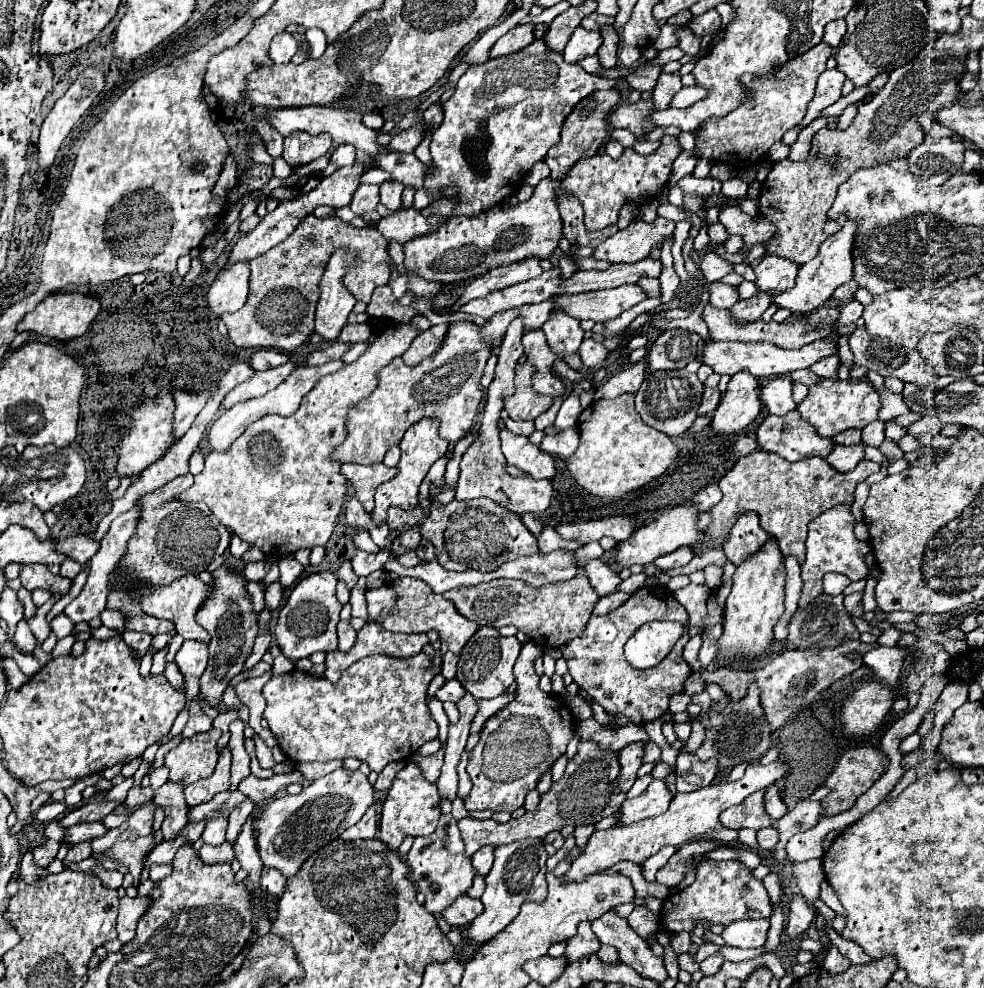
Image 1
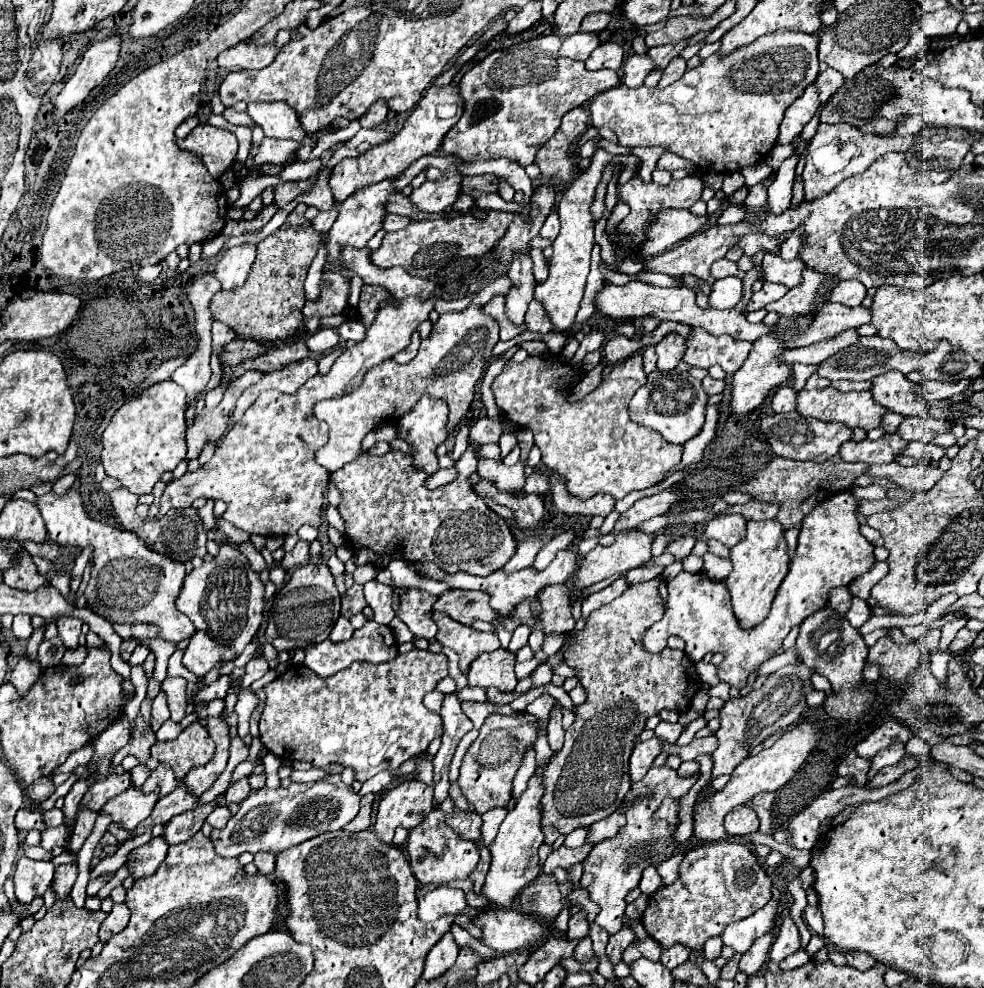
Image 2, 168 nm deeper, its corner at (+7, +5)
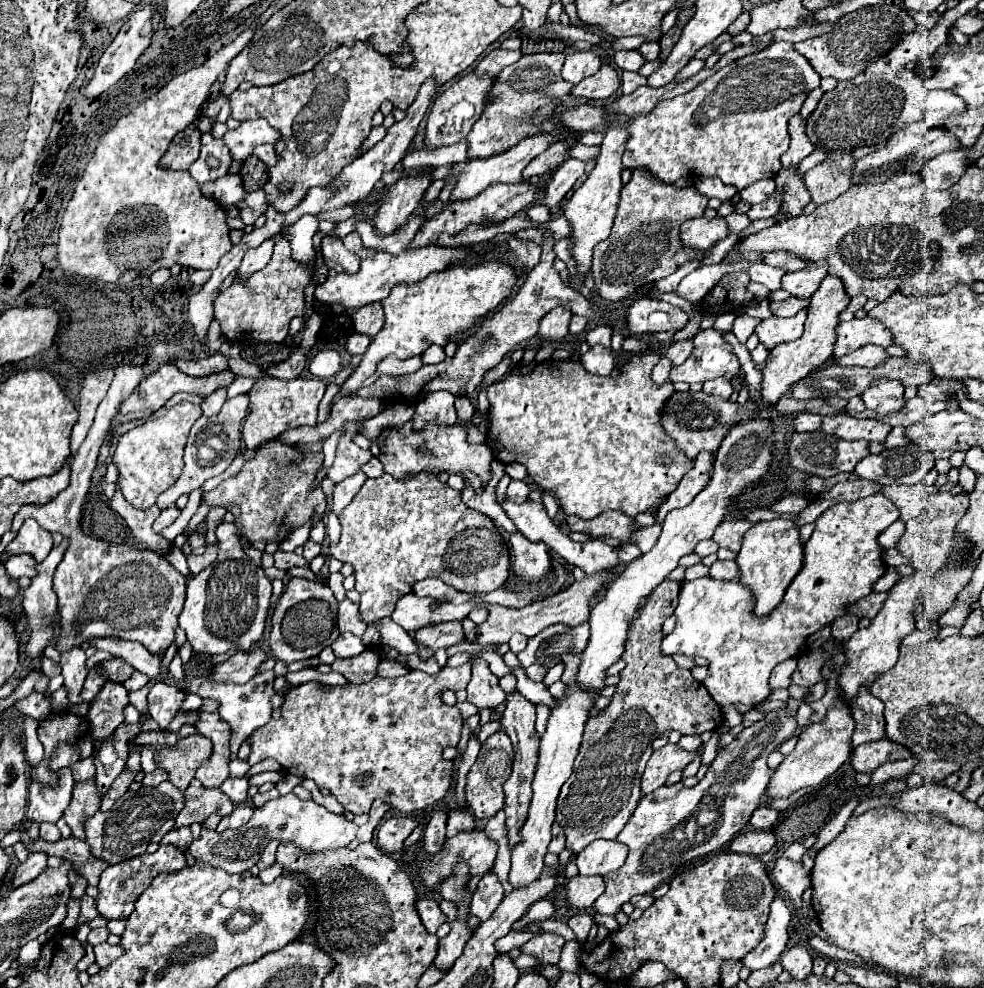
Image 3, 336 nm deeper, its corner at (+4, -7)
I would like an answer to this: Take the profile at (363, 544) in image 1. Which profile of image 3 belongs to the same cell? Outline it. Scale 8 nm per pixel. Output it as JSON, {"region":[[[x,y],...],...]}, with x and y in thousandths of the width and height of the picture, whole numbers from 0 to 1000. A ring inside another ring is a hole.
{"region":[[[364,478],[360,482],[356,482],[354,486],[348,486],[341,494],[339,494],[339,504],[337,504],[337,518],[343,522],[354,510],[356,506],[362,502],[362,498],[366,496],[366,492],[370,490],[372,480]]]}

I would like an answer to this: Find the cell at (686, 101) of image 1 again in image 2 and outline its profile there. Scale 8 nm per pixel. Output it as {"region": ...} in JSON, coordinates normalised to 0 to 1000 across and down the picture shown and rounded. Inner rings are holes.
{"region":[[[794,30],[782,36],[773,36],[773,40],[767,40],[757,49],[749,49],[749,53],[743,53],[741,57],[725,55],[716,59],[712,67],[698,71],[692,81],[674,91],[658,87],[643,91],[631,85],[611,93],[599,103],[601,126],[607,130],[621,130],[627,136],[631,148],[672,148],[718,174],[743,176],[755,168],[773,164],[782,156],[782,152],[790,146],[796,113],[816,95],[816,91],[830,79],[830,75],[830,36]]]}

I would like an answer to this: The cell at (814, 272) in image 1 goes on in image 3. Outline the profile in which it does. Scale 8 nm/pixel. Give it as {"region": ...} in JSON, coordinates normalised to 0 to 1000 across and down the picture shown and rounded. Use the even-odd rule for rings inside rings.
{"region":[[[815,312],[805,322],[780,322],[780,324],[774,324],[768,330],[768,338],[770,338],[772,346],[778,352],[785,352],[787,348],[809,344],[817,336],[815,332],[817,332],[819,320],[821,320],[821,312]]]}

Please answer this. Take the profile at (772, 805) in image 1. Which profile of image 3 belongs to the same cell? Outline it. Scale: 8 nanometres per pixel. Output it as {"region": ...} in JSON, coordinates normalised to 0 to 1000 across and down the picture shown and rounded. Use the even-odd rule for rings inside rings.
{"region":[[[770,816],[762,828],[762,838],[768,840],[783,840],[791,828],[791,822],[780,816]]]}

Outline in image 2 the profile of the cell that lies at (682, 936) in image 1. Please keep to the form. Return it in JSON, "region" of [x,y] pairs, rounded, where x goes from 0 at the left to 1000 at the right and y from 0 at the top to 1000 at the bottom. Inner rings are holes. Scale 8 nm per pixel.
{"region":[[[686,955],[686,957],[678,960],[678,962],[674,962],[674,966],[672,966],[672,976],[678,982],[684,982],[684,980],[688,980],[690,976],[694,976],[698,972],[700,972],[700,960],[692,957],[692,955]]]}

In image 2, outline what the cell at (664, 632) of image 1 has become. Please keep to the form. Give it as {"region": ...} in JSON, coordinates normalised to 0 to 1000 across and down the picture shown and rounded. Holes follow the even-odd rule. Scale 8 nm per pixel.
{"region":[[[861,494],[859,498],[853,498],[842,506],[836,506],[836,510],[830,510],[830,514],[822,522],[818,522],[812,538],[812,551],[802,571],[802,579],[790,597],[782,623],[773,632],[761,638],[753,636],[751,630],[747,628],[743,603],[737,591],[718,585],[716,579],[702,581],[694,577],[684,587],[678,589],[680,605],[682,607],[688,603],[690,605],[686,607],[688,611],[680,609],[682,615],[678,615],[676,623],[658,638],[653,646],[655,658],[672,660],[678,654],[680,644],[690,644],[696,648],[696,660],[704,670],[712,668],[718,660],[725,662],[733,660],[737,668],[729,676],[731,690],[755,696],[759,692],[759,684],[767,680],[777,668],[782,668],[794,656],[796,646],[802,642],[806,634],[814,632],[818,623],[838,613],[842,607],[842,599],[847,595],[863,593],[887,571],[889,571],[887,553],[873,538],[871,506],[867,502],[867,494]]]}

